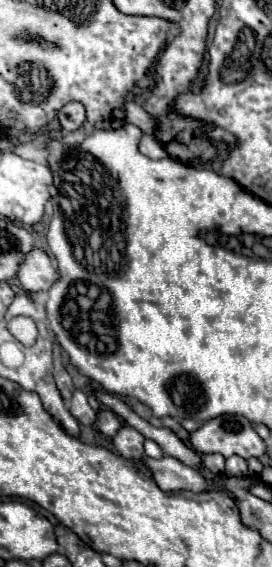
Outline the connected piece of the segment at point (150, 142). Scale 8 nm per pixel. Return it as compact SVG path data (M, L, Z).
M144 134L142 140L140 140L140 144L138 144L138 148L140 148L142 154L146 154L148 158L154 158L154 160L168 156L166 150L164 150L164 146L160 144L160 140L154 134Z

